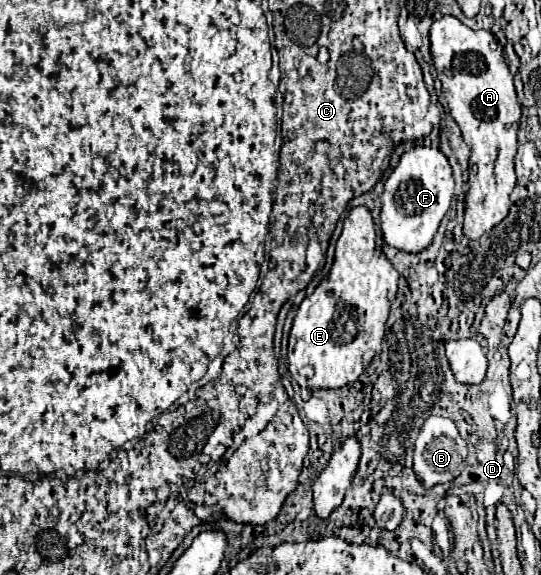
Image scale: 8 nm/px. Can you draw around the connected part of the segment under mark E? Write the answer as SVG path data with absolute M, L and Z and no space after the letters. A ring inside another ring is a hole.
M351 208L349 216L343 222L343 232L337 240L335 262L331 266L329 276L323 278L321 284L313 290L313 294L301 302L291 327L287 355L289 372L301 388L341 388L355 382L361 376L361 372L369 366L369 362L381 348L389 308L397 294L397 280L397 270L387 260L387 256L379 252L375 244L375 224L369 208ZM305 368L311 368L313 376L307 376Z

